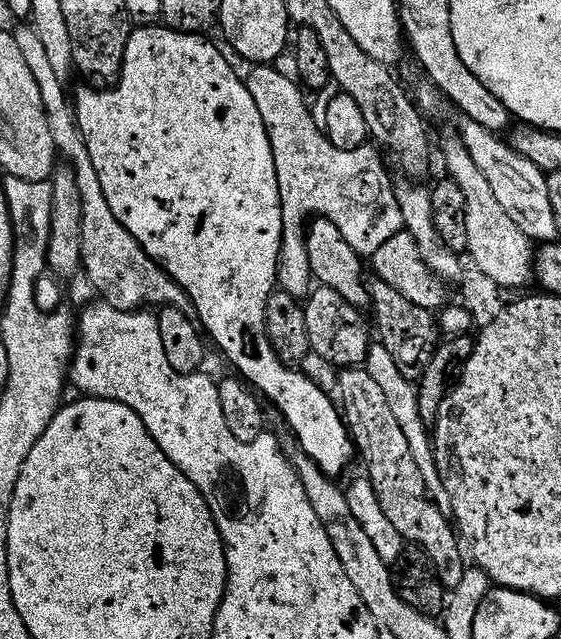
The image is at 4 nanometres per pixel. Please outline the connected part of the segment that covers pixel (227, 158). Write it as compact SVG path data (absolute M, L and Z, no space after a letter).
M137 26L130 31L125 53L121 59L121 70L112 86L85 86L89 88L81 88L71 96L71 107L74 116L77 117L77 128L81 132L81 140L87 146L87 154L91 154L91 166L95 166L95 174L99 174L99 186L103 186L103 198L107 198L107 206L111 206L111 214L119 218L121 225L134 236L139 246L143 246L145 253L152 260L156 260L163 271L185 291L204 335L210 341L213 339L217 343L218 350L238 368L236 371L266 401L269 399L281 411L286 424L297 439L296 447L312 457L327 476L340 477L339 474L348 466L349 459L354 459L355 447L334 397L332 395L329 397L311 377L297 372L301 370L283 363L275 354L273 344L265 332L265 307L267 298L275 291L277 259L281 249L281 191L277 181L275 158L271 154L271 142L267 138L267 130L263 126L259 106L255 106L255 98L251 98L251 90L247 90L239 72L237 76L236 70L229 65L228 58L211 41L204 40L206 38L204 35L195 32L176 32L175 29L164 26L153 27L157 26Z

